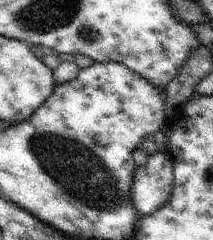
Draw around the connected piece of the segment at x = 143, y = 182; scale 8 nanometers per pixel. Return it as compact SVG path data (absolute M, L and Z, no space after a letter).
M158 151L157 154L149 156L148 164L138 167L134 174L134 190L132 190L134 208L141 216L150 216L170 200L172 190L174 190L174 164L165 153Z

